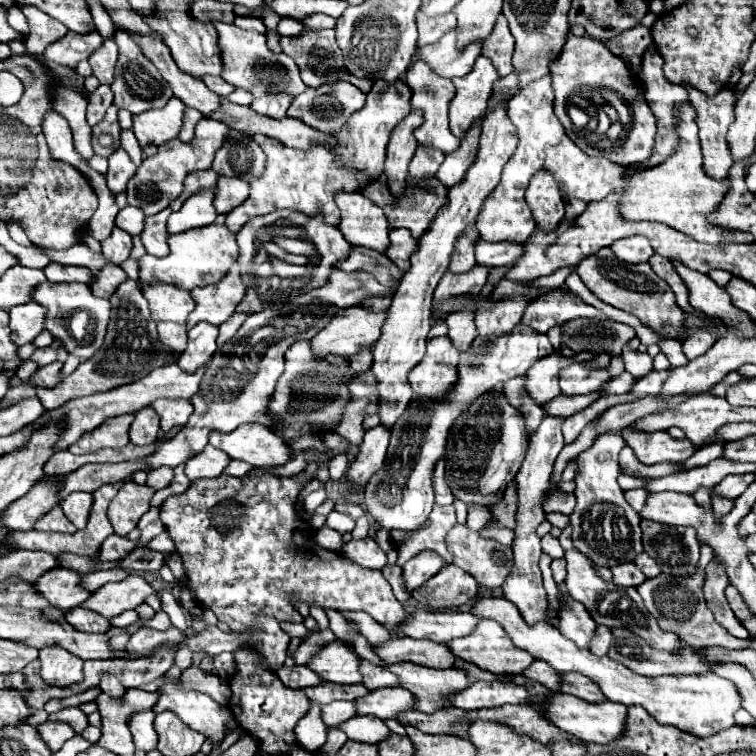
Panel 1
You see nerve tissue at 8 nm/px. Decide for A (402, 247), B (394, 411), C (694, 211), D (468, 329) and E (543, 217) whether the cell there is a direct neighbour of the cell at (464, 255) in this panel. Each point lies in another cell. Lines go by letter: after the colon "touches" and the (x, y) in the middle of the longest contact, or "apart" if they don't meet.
A: apart
B: touches (454, 245)
C: touches (478, 231)
D: apart
E: apart

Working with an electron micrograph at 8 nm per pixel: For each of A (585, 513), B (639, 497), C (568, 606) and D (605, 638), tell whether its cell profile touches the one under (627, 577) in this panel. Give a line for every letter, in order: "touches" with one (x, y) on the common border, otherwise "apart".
A: touches (621, 564)
B: apart
C: apart
D: apart

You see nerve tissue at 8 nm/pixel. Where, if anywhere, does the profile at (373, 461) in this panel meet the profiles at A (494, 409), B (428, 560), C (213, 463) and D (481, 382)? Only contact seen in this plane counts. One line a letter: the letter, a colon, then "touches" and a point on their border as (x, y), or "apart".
A: apart
B: apart
C: apart
D: touches (382, 463)

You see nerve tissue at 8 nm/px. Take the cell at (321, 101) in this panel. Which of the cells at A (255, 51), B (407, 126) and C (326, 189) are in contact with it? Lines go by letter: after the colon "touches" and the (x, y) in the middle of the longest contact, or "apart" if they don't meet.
A: touches (300, 93)
B: apart
C: touches (350, 115)

